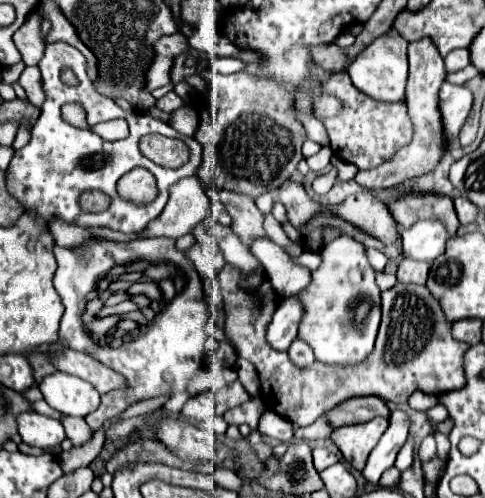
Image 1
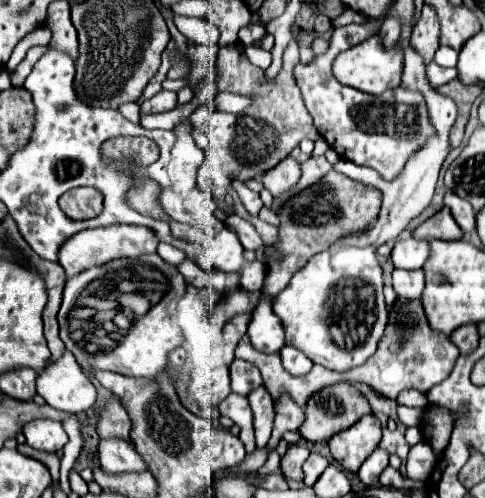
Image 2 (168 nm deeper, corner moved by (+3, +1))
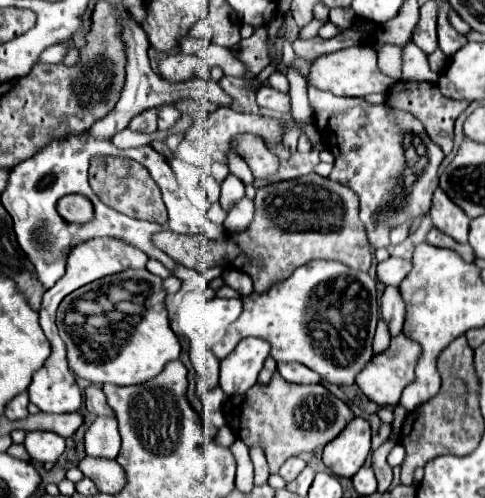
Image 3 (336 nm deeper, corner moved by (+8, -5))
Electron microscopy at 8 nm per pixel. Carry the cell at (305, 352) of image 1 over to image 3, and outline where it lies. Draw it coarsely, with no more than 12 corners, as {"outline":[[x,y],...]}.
{"outline":[[278,364],[288,382],[318,384],[320,376],[302,364]]}

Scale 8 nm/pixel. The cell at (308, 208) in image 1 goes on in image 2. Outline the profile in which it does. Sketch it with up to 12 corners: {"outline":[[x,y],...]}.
{"outline":[[287,156],[263,186],[275,196],[293,190],[301,178],[301,166]]}

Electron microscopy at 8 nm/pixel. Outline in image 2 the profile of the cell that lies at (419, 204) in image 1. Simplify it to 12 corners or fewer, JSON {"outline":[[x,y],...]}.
{"outline":[[443,206],[413,230],[415,238],[459,240],[449,208]]}

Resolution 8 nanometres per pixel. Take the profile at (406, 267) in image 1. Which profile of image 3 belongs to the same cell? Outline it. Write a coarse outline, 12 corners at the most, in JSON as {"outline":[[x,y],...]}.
{"outline":[[398,288],[382,294],[382,314],[390,336],[402,332],[406,310]]}

